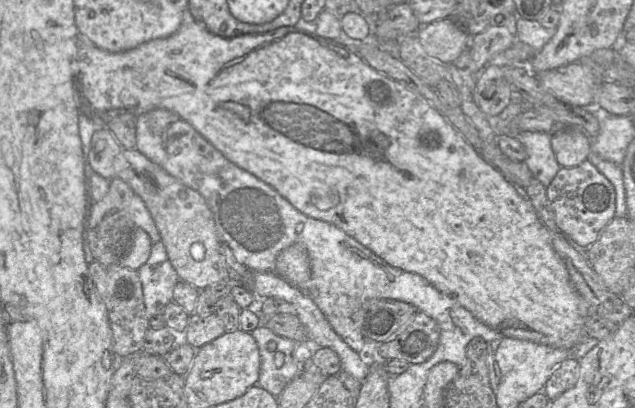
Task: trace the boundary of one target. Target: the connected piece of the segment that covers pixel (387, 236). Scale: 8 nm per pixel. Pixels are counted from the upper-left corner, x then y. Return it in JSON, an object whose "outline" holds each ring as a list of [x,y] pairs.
{"outline":[[[301,19],[301,20],[300,20],[300,21],[299,21],[299,23],[298,23],[298,24],[296,24],[296,25],[295,25],[295,26],[287,26],[287,27],[280,27],[280,28],[278,28],[278,29],[276,29],[276,30],[274,30],[274,31],[271,31],[271,32],[267,32],[267,33],[262,33],[262,34],[246,34],[246,35],[241,35],[241,36],[237,36],[237,37],[234,37],[234,38],[223,38],[223,37],[220,37],[220,36],[218,36],[218,35],[215,35],[215,34],[213,34],[213,33],[211,33],[211,32],[210,32],[210,31],[209,31],[209,30],[208,30],[208,29],[207,29],[207,28],[206,28],[206,27],[205,27],[205,25],[204,25],[204,24],[202,24],[202,23],[200,23],[200,22],[198,22],[198,21],[194,21],[194,22],[193,22],[193,23],[191,23],[191,24],[182,24],[182,25],[181,25],[181,26],[180,26],[180,28],[179,28],[179,29],[178,29],[178,30],[177,30],[177,31],[176,31],[176,32],[175,32],[175,33],[174,33],[174,34],[172,34],[172,35],[170,35],[170,36],[168,36],[168,37],[166,37],[166,38],[159,38],[159,39],[153,39],[153,40],[150,40],[150,41],[148,41],[148,42],[145,42],[145,43],[142,43],[142,44],[140,44],[140,45],[139,45],[139,46],[137,46],[137,47],[135,47],[135,48],[132,48],[132,49],[129,49],[129,50],[126,50],[126,51],[122,51],[122,52],[110,52],[110,51],[106,51],[106,50],[103,50],[103,49],[100,49],[100,48],[98,48],[98,47],[96,47],[96,46],[95,46],[95,45],[93,45],[93,44],[92,44],[92,43],[90,43],[90,42],[89,42],[89,41],[87,41],[87,39],[85,39],[85,38],[81,38],[81,36],[79,36],[79,41],[78,41],[78,50],[77,50],[77,54],[76,54],[76,56],[75,56],[75,58],[74,58],[74,59],[73,59],[73,61],[72,61],[72,63],[71,63],[71,70],[72,70],[72,76],[73,76],[73,81],[74,81],[74,87],[75,87],[75,91],[76,91],[76,94],[77,94],[77,96],[78,96],[78,106],[79,106],[79,112],[80,112],[80,113],[82,113],[82,114],[84,114],[84,115],[86,115],[86,116],[87,116],[87,117],[88,117],[88,118],[89,118],[89,119],[91,119],[91,120],[92,120],[92,121],[93,121],[93,122],[94,122],[94,123],[95,123],[95,124],[96,124],[96,125],[97,125],[97,130],[98,130],[98,129],[100,129],[100,128],[104,128],[104,127],[107,127],[107,124],[108,124],[108,123],[109,123],[109,122],[110,122],[110,121],[111,121],[111,120],[113,120],[113,119],[114,119],[114,118],[115,118],[115,117],[118,117],[118,116],[121,116],[121,115],[133,115],[133,116],[134,116],[134,117],[136,117],[136,118],[137,118],[137,117],[139,117],[139,116],[140,116],[140,115],[141,115],[141,114],[143,114],[143,113],[145,113],[145,112],[148,112],[148,111],[151,111],[151,110],[154,110],[154,109],[167,109],[167,110],[169,110],[169,111],[172,111],[172,112],[174,112],[174,113],[176,113],[176,114],[177,114],[177,115],[179,115],[179,116],[180,116],[180,117],[181,117],[181,118],[182,118],[182,119],[184,119],[184,120],[185,120],[185,121],[187,121],[187,122],[188,122],[188,123],[189,123],[189,124],[190,124],[190,125],[192,125],[192,126],[193,126],[193,127],[194,127],[194,128],[195,128],[195,129],[196,129],[196,130],[197,130],[197,131],[198,131],[198,132],[199,132],[199,133],[200,133],[200,134],[201,134],[201,135],[202,135],[202,136],[203,136],[203,137],[205,137],[205,138],[206,138],[206,139],[207,139],[207,140],[208,140],[208,141],[209,141],[209,142],[210,142],[210,143],[211,143],[211,144],[212,144],[212,145],[213,145],[213,146],[214,146],[214,147],[215,147],[215,148],[216,148],[216,149],[218,149],[218,150],[219,150],[219,151],[220,151],[220,152],[221,152],[221,153],[222,153],[222,154],[223,154],[223,155],[224,155],[224,156],[225,156],[225,157],[226,157],[226,158],[227,158],[227,159],[229,159],[229,160],[230,160],[230,161],[231,161],[231,162],[233,162],[233,163],[234,163],[234,164],[236,164],[236,165],[237,165],[237,166],[239,166],[239,167],[240,167],[240,168],[242,168],[242,169],[244,169],[244,170],[246,170],[246,171],[248,171],[248,172],[250,172],[250,173],[251,173],[251,174],[253,174],[253,175],[255,175],[255,176],[256,176],[256,177],[257,177],[257,178],[259,178],[259,179],[260,179],[260,180],[262,180],[262,181],[264,181],[264,182],[265,182],[265,183],[267,183],[267,184],[269,184],[269,185],[270,185],[270,186],[271,186],[271,187],[273,187],[273,188],[274,188],[274,189],[275,189],[275,190],[276,190],[276,191],[277,191],[277,192],[278,192],[278,193],[279,193],[279,194],[280,194],[280,195],[281,195],[281,196],[283,196],[283,197],[284,197],[284,198],[285,198],[285,199],[287,199],[287,200],[288,200],[288,201],[289,201],[289,202],[290,202],[290,203],[291,203],[291,204],[292,204],[292,205],[293,205],[293,206],[294,206],[294,207],[295,207],[295,208],[296,208],[296,209],[297,209],[297,210],[299,210],[299,211],[300,211],[300,212],[302,212],[302,213],[303,213],[303,214],[305,214],[305,215],[307,215],[307,216],[309,216],[309,217],[312,217],[312,218],[315,218],[315,219],[319,219],[319,220],[323,220],[323,221],[326,221],[326,222],[328,222],[328,223],[331,223],[331,224],[333,224],[333,225],[335,225],[335,226],[337,226],[337,227],[338,227],[338,228],[339,228],[339,229],[341,229],[341,230],[343,230],[343,231],[344,231],[344,232],[345,232],[345,233],[346,233],[346,234],[348,234],[348,235],[349,235],[349,236],[351,236],[351,237],[353,237],[353,238],[354,238],[354,239],[355,239],[355,240],[357,240],[357,241],[358,241],[358,242],[359,242],[359,243],[361,243],[361,244],[362,244],[362,245],[363,245],[363,246],[365,246],[365,247],[366,247],[366,248],[368,248],[368,249],[369,249],[369,250],[371,250],[371,251],[372,251],[372,252],[373,252],[373,253],[374,253],[374,254],[375,254],[375,255],[377,255],[377,256],[378,256],[378,257],[380,257],[380,258],[381,258],[381,259],[383,259],[383,260],[384,260],[384,261],[385,261],[385,262],[387,262],[387,263],[388,263],[388,264],[389,264],[389,265],[391,265],[391,266],[393,266],[393,267],[396,267],[396,268],[399,268],[399,269],[402,269],[402,270],[404,270],[404,271],[407,271],[407,272],[412,272],[412,273],[416,273],[416,274],[419,274],[419,275],[421,275],[421,276],[422,276],[422,277],[423,277],[423,278],[425,278],[425,279],[426,279],[426,280],[427,280],[427,281],[428,281],[428,282],[429,282],[429,283],[431,283],[431,284],[432,284],[432,285],[433,285],[433,286],[435,286],[435,287],[436,287],[436,288],[437,288],[437,289],[439,289],[439,290],[440,290],[440,291],[441,291],[441,292],[443,292],[443,293],[445,293],[445,294],[447,294],[447,295],[449,295],[449,296],[451,296],[451,297],[453,297],[453,298],[454,298],[454,299],[455,299],[455,300],[457,300],[457,301],[458,301],[458,302],[459,302],[459,303],[460,303],[460,304],[461,304],[461,305],[463,305],[463,306],[464,306],[464,307],[466,307],[466,308],[467,308],[467,309],[468,309],[468,310],[469,310],[469,311],[470,311],[470,312],[471,312],[471,313],[472,313],[472,314],[473,314],[473,315],[474,315],[474,316],[475,316],[475,317],[476,317],[476,318],[477,318],[477,319],[479,319],[479,320],[480,320],[480,321],[482,321],[482,322],[483,322],[483,323],[485,323],[485,324],[487,324],[487,325],[489,325],[489,326],[490,326],[490,327],[492,327],[492,328],[494,328],[494,329],[496,329],[496,330],[498,330],[498,331],[499,331],[499,332],[501,332],[501,333],[502,333],[502,334],[504,334],[504,335],[505,335],[505,336],[508,336],[508,337],[511,337],[511,338],[515,338],[515,339],[520,339],[520,340],[527,340],[527,341],[531,341],[531,342],[535,342],[535,343],[539,343],[539,344],[544,344],[544,345],[548,345],[548,346],[551,346],[551,347],[555,347],[555,348],[563,348],[563,349],[569,349],[569,348],[572,348],[572,347],[573,347],[573,346],[575,346],[575,345],[577,345],[577,344],[578,344],[578,343],[580,343],[580,342],[581,342],[581,341],[583,341],[583,340],[584,340],[584,339],[586,339],[586,338],[591,338],[591,337],[586,337],[586,332],[585,332],[585,318],[586,318],[586,317],[587,317],[587,315],[588,315],[588,305],[587,305],[587,303],[586,303],[586,302],[585,302],[585,301],[584,301],[584,300],[583,300],[583,299],[582,299],[582,298],[581,298],[581,297],[580,297],[580,295],[579,295],[579,294],[578,294],[578,293],[577,293],[577,292],[576,292],[576,290],[575,290],[575,289],[574,289],[574,287],[573,287],[573,286],[572,286],[572,284],[571,284],[571,282],[570,282],[570,278],[569,278],[569,273],[568,273],[568,270],[567,270],[567,268],[566,268],[566,266],[565,266],[565,264],[564,264],[564,262],[563,262],[563,261],[562,261],[562,260],[561,260],[561,258],[560,258],[560,257],[559,257],[559,256],[558,256],[558,255],[557,255],[557,254],[556,254],[556,252],[555,252],[555,251],[554,251],[554,249],[553,249],[553,247],[552,247],[552,245],[551,245],[551,232],[550,232],[550,231],[549,231],[549,230],[548,230],[548,229],[547,229],[547,228],[546,228],[546,227],[545,227],[545,226],[544,226],[544,225],[543,225],[543,223],[542,223],[542,222],[541,222],[541,221],[540,221],[540,219],[539,219],[539,217],[538,217],[538,216],[537,216],[537,214],[536,214],[536,212],[535,212],[535,210],[534,210],[534,208],[533,208],[533,206],[532,206],[532,204],[531,204],[531,202],[530,202],[530,200],[529,200],[529,199],[528,199],[528,198],[527,198],[527,197],[526,197],[526,195],[525,195],[525,194],[524,194],[524,190],[520,190],[520,189],[517,189],[517,188],[516,188],[516,187],[515,187],[515,186],[514,186],[514,185],[513,185],[513,184],[511,184],[511,183],[510,183],[510,182],[509,182],[509,181],[507,181],[507,180],[506,180],[506,179],[505,179],[505,177],[504,177],[504,176],[503,176],[503,175],[502,175],[502,174],[501,174],[501,173],[500,173],[500,172],[499,172],[499,170],[497,170],[497,169],[496,169],[496,168],[495,168],[495,167],[493,167],[493,166],[492,166],[492,165],[491,165],[491,164],[489,164],[489,163],[488,163],[488,162],[487,162],[487,161],[485,161],[485,160],[484,160],[484,158],[483,158],[483,157],[482,157],[482,156],[481,156],[481,154],[480,154],[480,153],[479,153],[479,152],[478,152],[478,151],[476,151],[476,150],[475,150],[475,149],[474,149],[474,148],[473,148],[473,146],[472,146],[472,145],[471,145],[471,144],[470,144],[470,143],[469,143],[469,142],[468,142],[468,141],[467,141],[467,140],[466,140],[466,139],[465,139],[465,138],[464,138],[464,137],[463,137],[463,136],[462,136],[462,134],[461,134],[461,133],[460,133],[460,132],[459,132],[459,131],[458,131],[458,130],[456,130],[456,129],[455,129],[455,128],[454,128],[454,127],[453,127],[453,126],[452,126],[452,125],[451,125],[451,124],[450,124],[450,123],[449,123],[449,122],[448,122],[448,120],[447,120],[447,119],[446,119],[446,118],[445,118],[445,117],[444,117],[444,116],[443,116],[443,115],[442,115],[442,114],[441,114],[441,113],[440,113],[440,112],[439,112],[439,111],[438,111],[438,110],[437,110],[437,109],[435,109],[435,108],[434,108],[434,107],[433,107],[433,106],[432,106],[432,105],[431,105],[431,104],[430,104],[430,103],[429,103],[429,102],[428,102],[428,101],[427,101],[427,100],[426,100],[426,99],[425,99],[425,98],[424,98],[424,97],[423,97],[423,96],[421,96],[421,95],[420,95],[420,94],[419,94],[419,93],[417,93],[417,92],[416,92],[416,91],[413,91],[413,90],[412,90],[412,89],[410,89],[410,88],[409,88],[409,87],[407,87],[407,86],[405,86],[405,85],[404,85],[404,84],[402,84],[402,83],[400,83],[400,82],[398,82],[398,81],[396,81],[396,80],[393,80],[393,79],[391,79],[391,78],[390,78],[390,77],[388,77],[388,76],[386,76],[386,75],[384,75],[384,74],[381,74],[381,73],[380,73],[380,72],[378,72],[378,71],[376,71],[376,70],[375,70],[375,69],[373,69],[373,68],[372,68],[372,67],[371,67],[371,66],[370,66],[370,65],[368,65],[368,64],[367,64],[367,63],[366,63],[366,62],[365,62],[365,61],[364,61],[364,60],[363,60],[363,59],[362,59],[362,58],[361,58],[361,57],[360,57],[360,56],[359,56],[359,55],[358,55],[358,54],[357,54],[357,53],[356,53],[356,52],[355,52],[355,50],[353,50],[353,49],[349,49],[349,48],[348,48],[348,47],[346,47],[346,46],[345,46],[345,45],[344,45],[344,44],[342,44],[342,43],[341,43],[341,42],[339,42],[339,41],[333,41],[333,40],[332,40],[332,39],[325,39],[325,38],[323,38],[323,37],[320,37],[320,36],[318,36],[318,35],[317,35],[317,34],[316,34],[316,33],[315,33],[315,32],[314,32],[314,24],[313,24],[313,23],[306,23],[306,22],[304,22],[304,21],[303,21],[303,20],[302,20],[302,19]]]}

